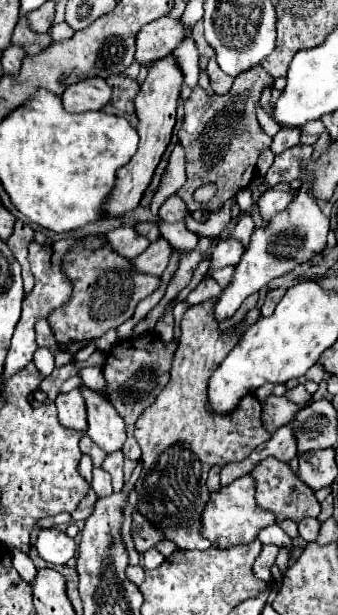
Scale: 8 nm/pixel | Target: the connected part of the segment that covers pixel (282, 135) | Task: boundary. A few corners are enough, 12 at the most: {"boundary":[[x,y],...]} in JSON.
{"boundary":[[282,127],[270,149],[274,155],[300,143],[302,127]]}

